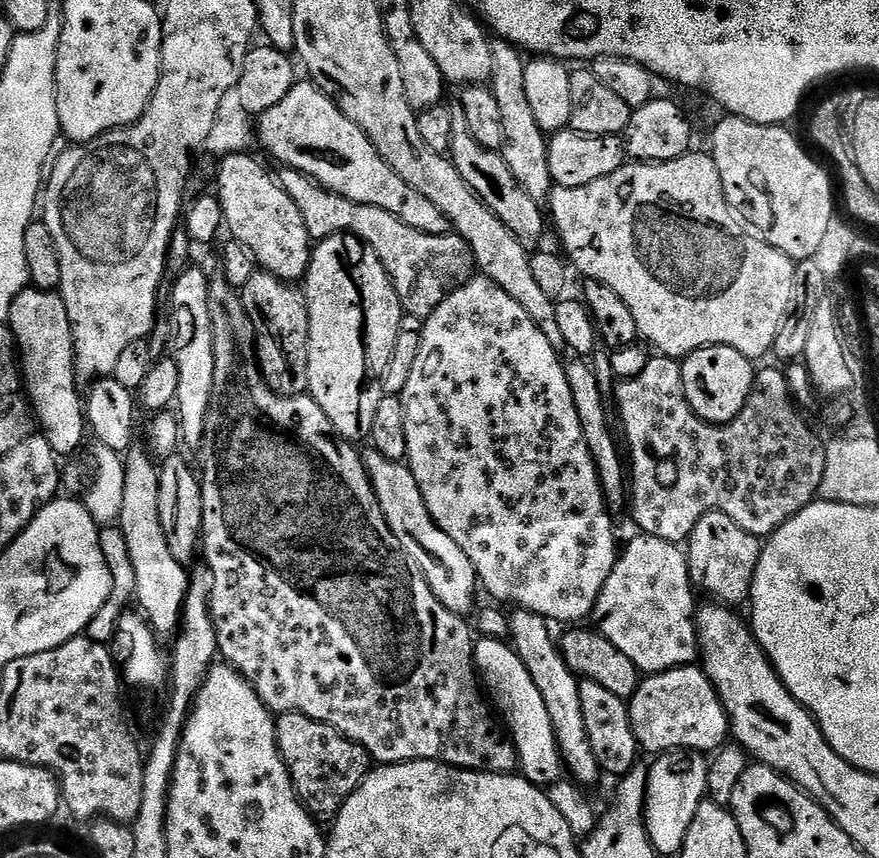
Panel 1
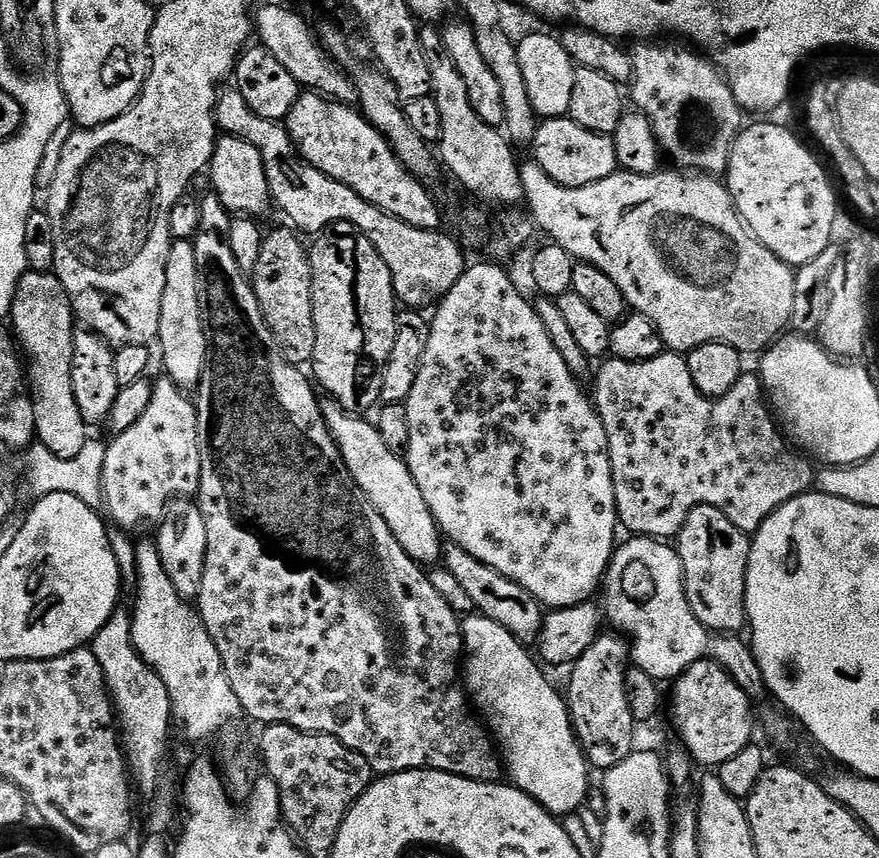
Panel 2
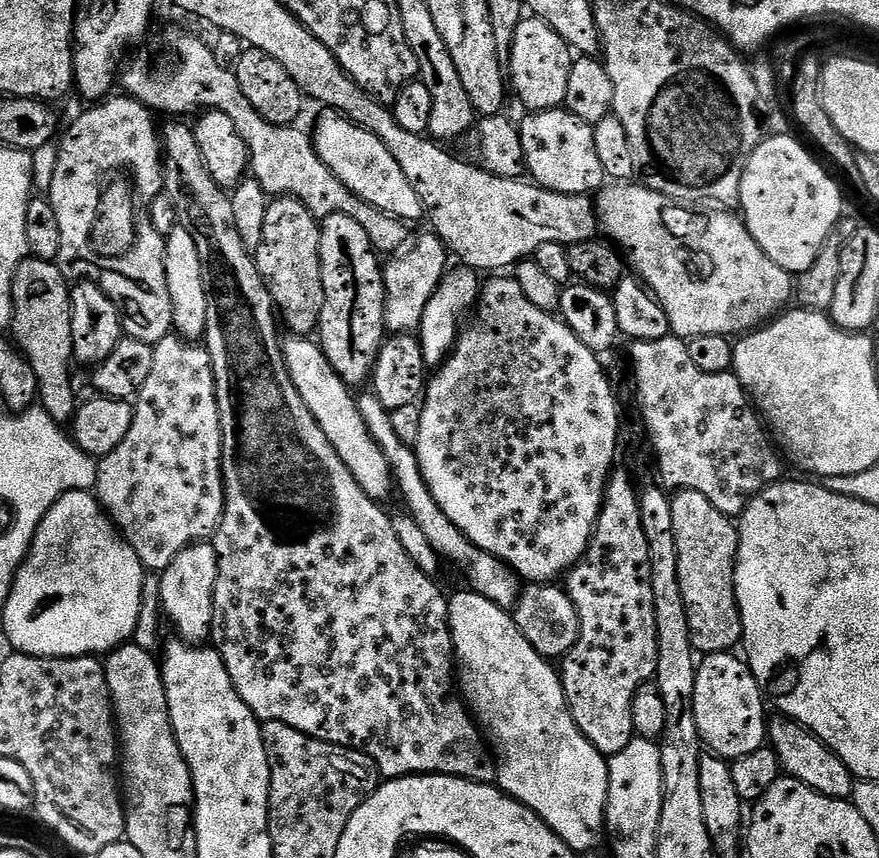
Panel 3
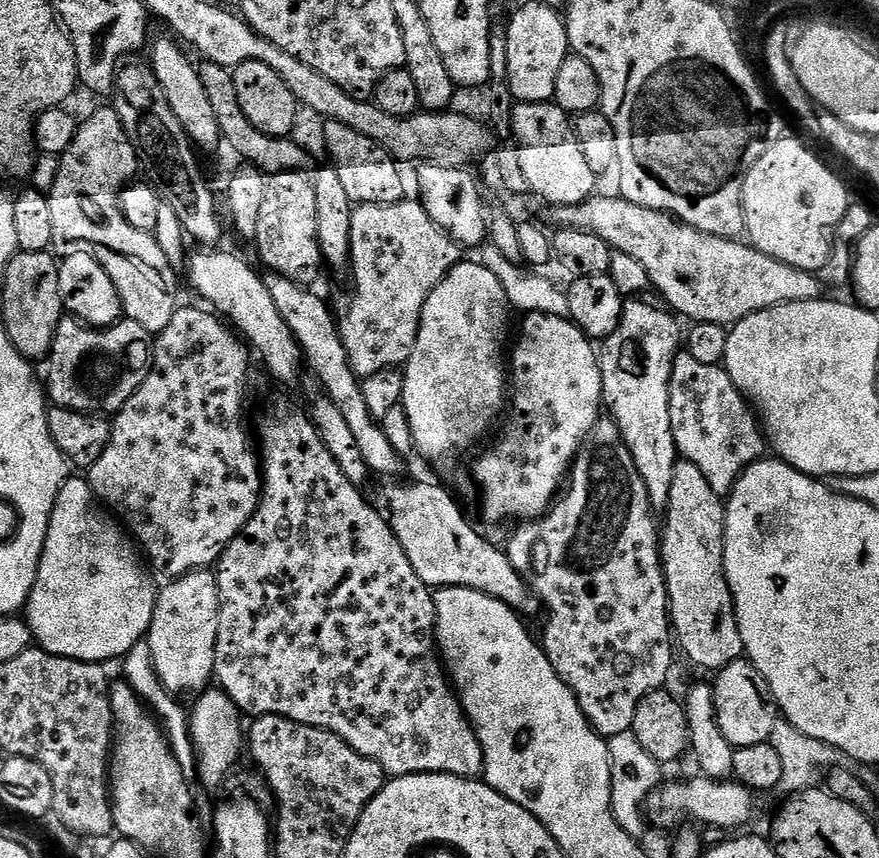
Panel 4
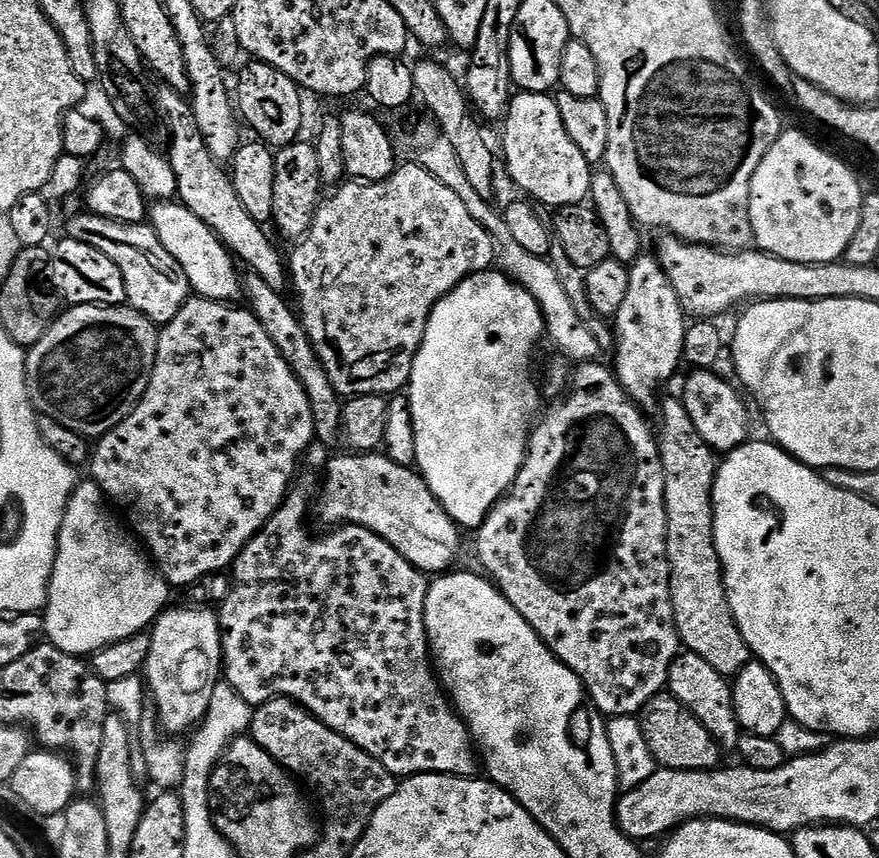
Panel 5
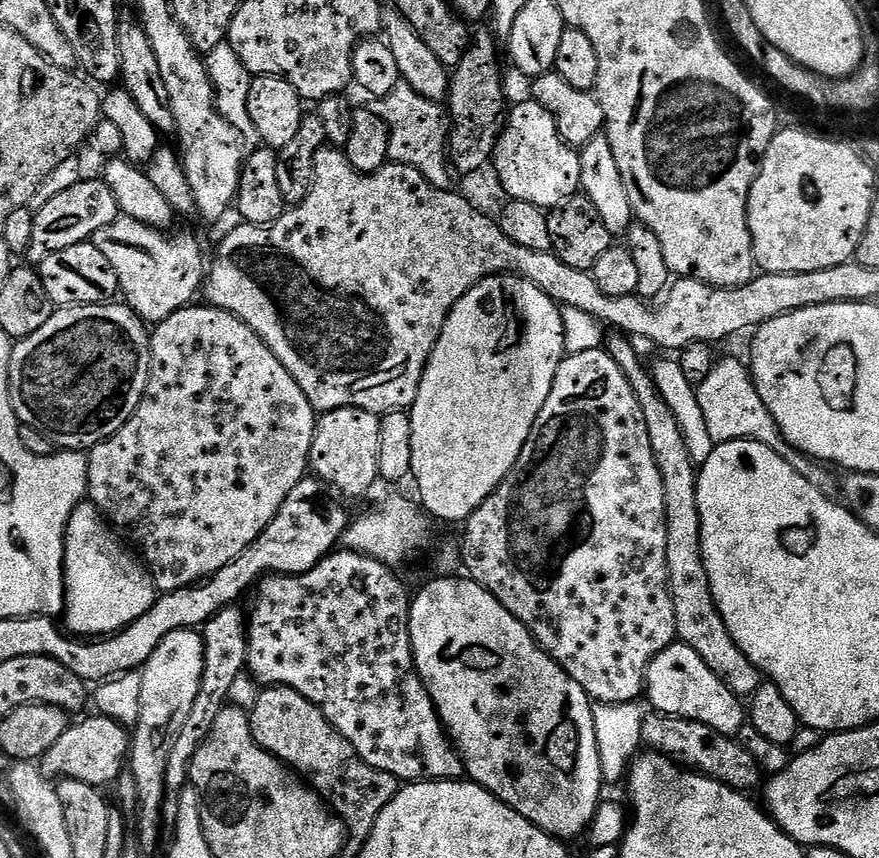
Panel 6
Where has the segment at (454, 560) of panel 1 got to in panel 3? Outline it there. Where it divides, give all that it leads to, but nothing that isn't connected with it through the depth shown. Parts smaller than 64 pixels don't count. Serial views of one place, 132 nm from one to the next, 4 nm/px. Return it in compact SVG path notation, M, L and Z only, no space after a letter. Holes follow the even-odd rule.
M288 334L283 337L282 347L290 382L294 382L294 390L298 390L302 402L306 402L306 410L314 414L318 426L322 426L322 434L326 434L330 446L334 446L338 458L346 462L358 486L362 486L362 490L371 500L384 502L384 499L394 492L392 471L386 462L386 454L382 454L378 442L370 438L370 430L366 430L366 424L362 422L362 414L353 389L345 384L334 370L334 366L330 366L326 354L315 339Z

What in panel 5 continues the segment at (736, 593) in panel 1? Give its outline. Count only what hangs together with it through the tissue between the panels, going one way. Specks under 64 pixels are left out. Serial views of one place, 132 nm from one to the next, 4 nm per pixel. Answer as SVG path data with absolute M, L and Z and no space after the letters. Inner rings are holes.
M679 399L668 400L661 406L660 421L654 424L654 439L664 471L672 605L680 643L698 658L710 662L714 670L732 678L750 663L753 654L732 617L728 593L724 590L724 570L714 542L711 494L718 460L694 430L694 424Z

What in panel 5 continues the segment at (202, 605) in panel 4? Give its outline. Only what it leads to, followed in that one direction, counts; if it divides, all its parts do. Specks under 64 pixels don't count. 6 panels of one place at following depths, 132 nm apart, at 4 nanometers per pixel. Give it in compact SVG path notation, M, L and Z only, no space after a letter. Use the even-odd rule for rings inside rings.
M165 607L151 625L150 650L142 676L147 691L152 691L152 704L156 707L152 708L159 727L165 733L187 733L204 719L210 694L214 694L214 686L222 680L220 618L213 609L211 612L208 608L172 607Z

